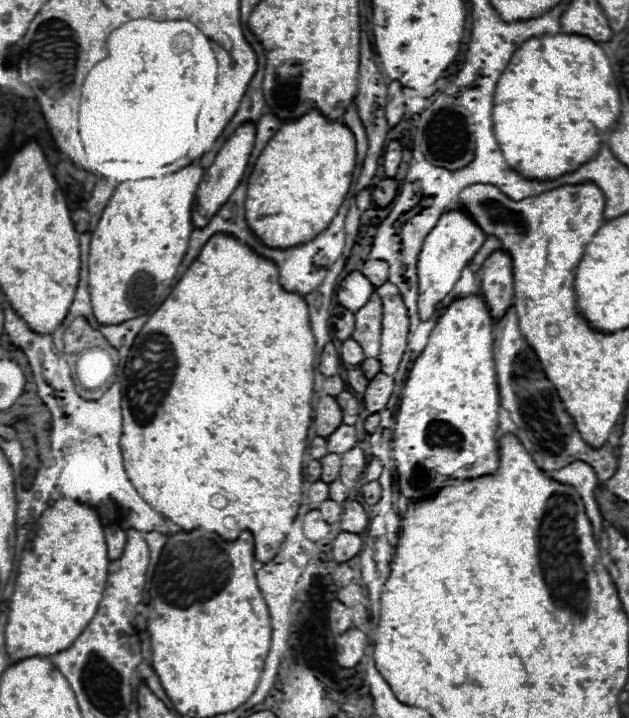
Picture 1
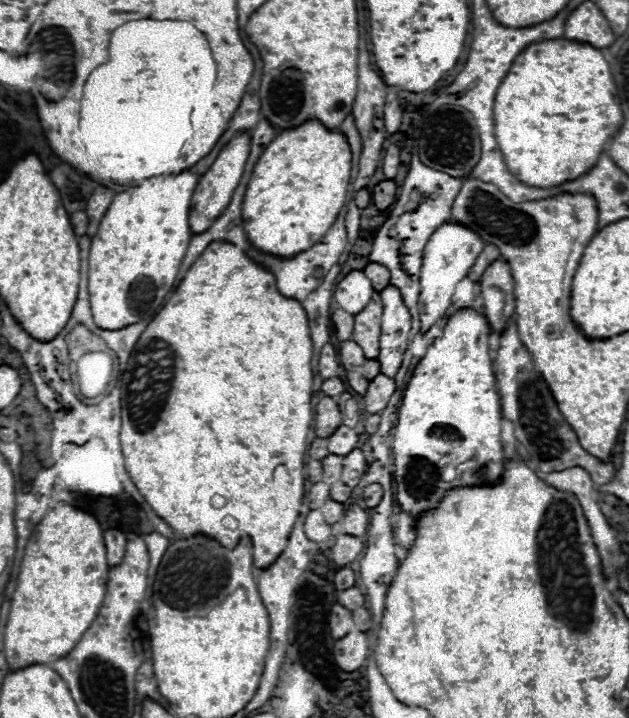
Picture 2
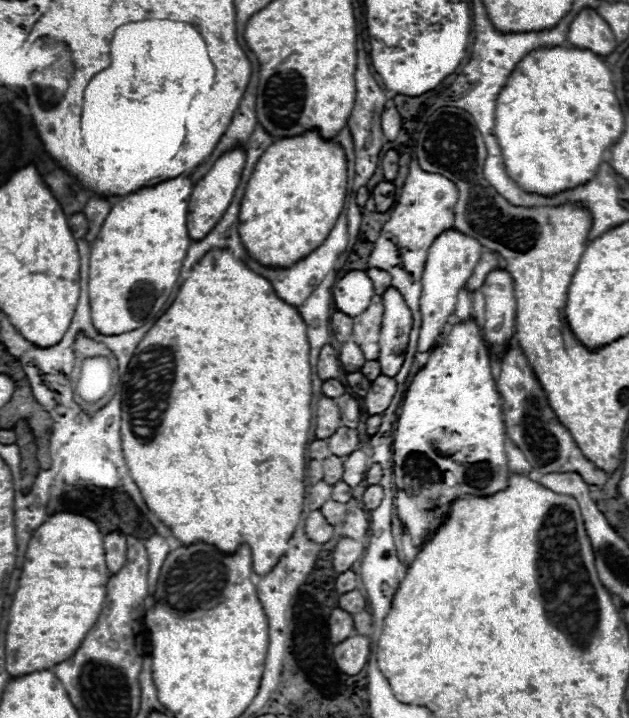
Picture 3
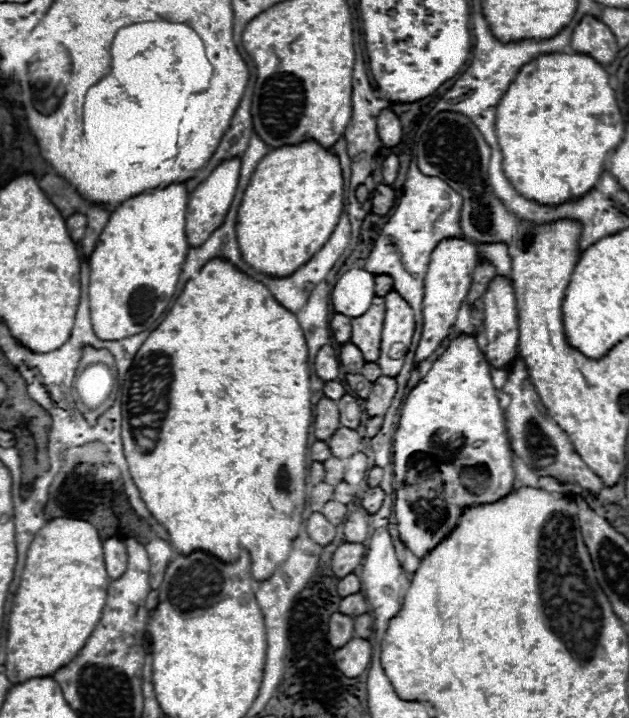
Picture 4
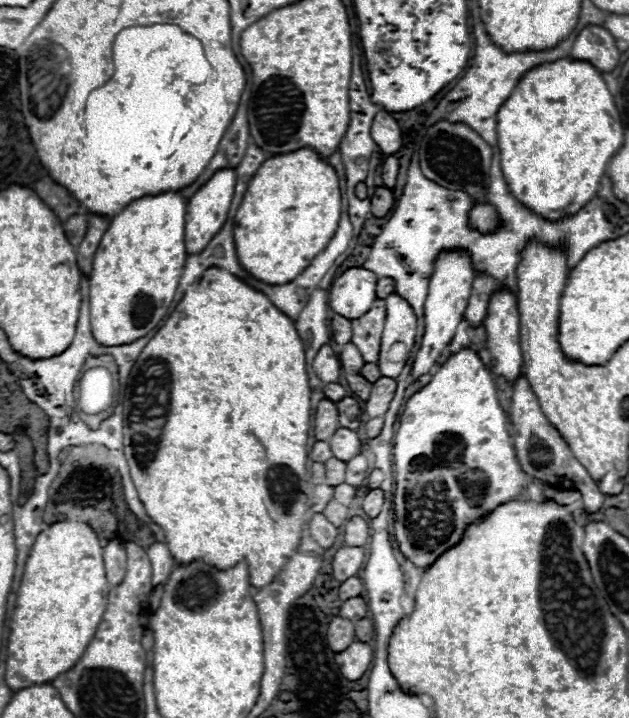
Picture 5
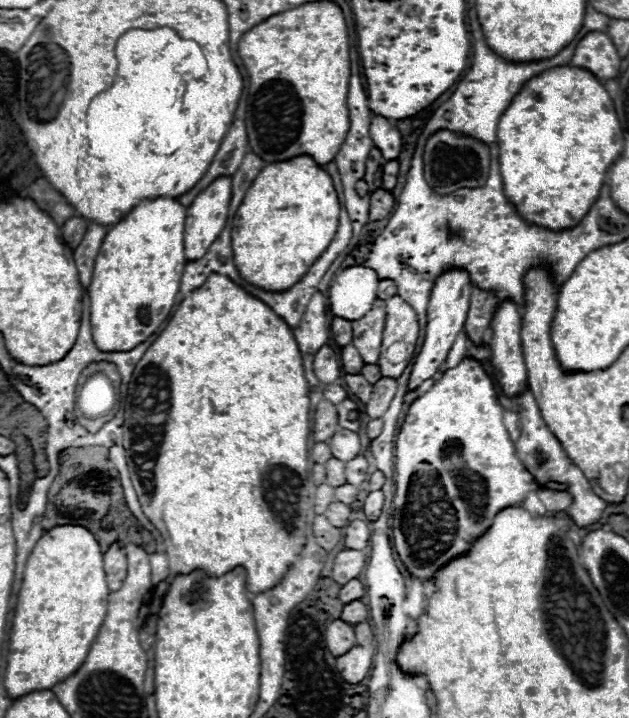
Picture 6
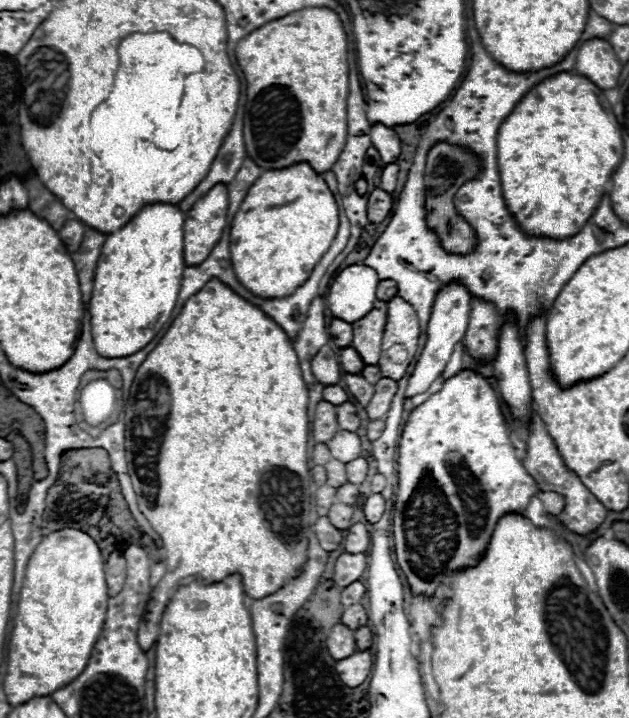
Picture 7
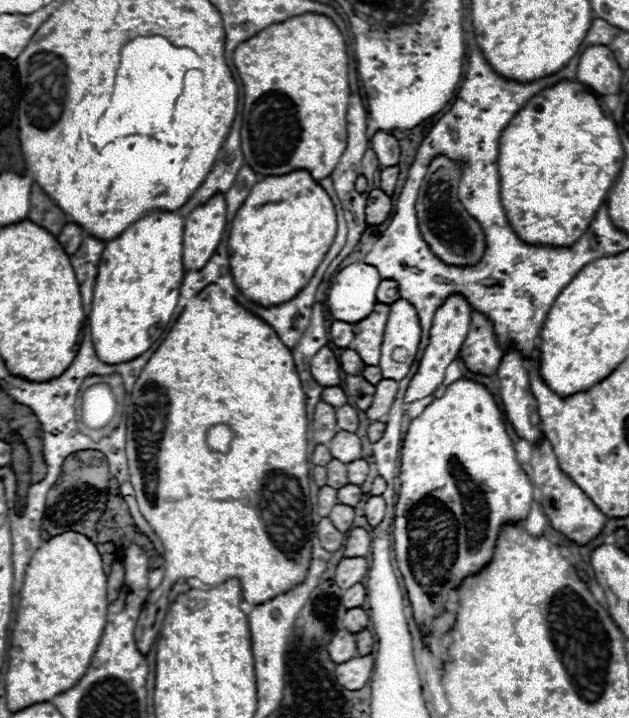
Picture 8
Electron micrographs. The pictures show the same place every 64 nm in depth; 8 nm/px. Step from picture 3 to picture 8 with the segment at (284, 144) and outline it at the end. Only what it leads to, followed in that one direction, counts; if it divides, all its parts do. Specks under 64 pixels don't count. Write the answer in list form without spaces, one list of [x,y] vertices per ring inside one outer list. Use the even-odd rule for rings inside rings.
[[[308,170],[262,178],[250,190],[230,228],[228,252],[236,286],[250,300],[264,306],[288,302],[310,282],[334,242],[336,226],[336,208]]]

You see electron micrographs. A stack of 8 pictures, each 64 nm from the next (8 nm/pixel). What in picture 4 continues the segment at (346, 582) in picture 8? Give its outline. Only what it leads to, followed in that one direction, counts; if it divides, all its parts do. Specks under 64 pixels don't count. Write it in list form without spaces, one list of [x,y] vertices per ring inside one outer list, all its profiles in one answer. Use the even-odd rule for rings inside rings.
[[[358,542],[340,544],[332,558],[332,572],[338,578],[344,578],[346,574],[350,574],[354,568],[358,568],[362,564],[364,554],[366,554],[364,544],[358,544]]]

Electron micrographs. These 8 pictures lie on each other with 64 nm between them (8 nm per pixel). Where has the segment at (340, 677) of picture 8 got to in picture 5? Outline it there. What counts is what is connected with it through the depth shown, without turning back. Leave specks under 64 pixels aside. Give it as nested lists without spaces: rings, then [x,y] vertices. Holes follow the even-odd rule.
[[[352,642],[352,646],[348,646],[348,650],[342,650],[340,654],[334,656],[340,674],[346,680],[358,680],[364,676],[364,672],[370,668],[372,662],[372,646],[368,642]]]

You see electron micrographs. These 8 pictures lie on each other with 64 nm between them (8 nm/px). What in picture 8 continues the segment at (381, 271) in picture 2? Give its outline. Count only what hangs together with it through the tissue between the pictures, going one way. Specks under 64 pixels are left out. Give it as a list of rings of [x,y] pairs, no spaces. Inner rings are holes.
[[[382,280],[380,286],[378,286],[378,292],[376,292],[376,298],[378,298],[378,302],[382,302],[382,304],[392,304],[392,302],[396,302],[396,300],[400,298],[396,282],[394,282],[394,280]]]

